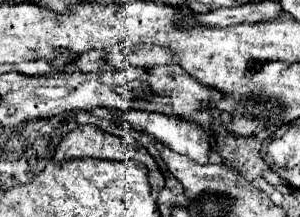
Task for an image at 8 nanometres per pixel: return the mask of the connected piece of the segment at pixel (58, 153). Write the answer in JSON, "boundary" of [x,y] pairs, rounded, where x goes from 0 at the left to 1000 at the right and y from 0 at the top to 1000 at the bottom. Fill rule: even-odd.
{"boundary":[[[283,571],[243,608],[230,608],[190,673],[183,691],[183,737],[210,747],[210,737],[230,737],[230,728],[277,728],[277,719],[310,719],[310,728],[350,728],[350,737],[463,737],[490,765],[490,820],[497,820],[497,848],[510,876],[537,876],[550,857],[550,811],[530,774],[530,756],[517,747],[517,728],[477,682],[463,673],[443,636],[403,636],[403,627],[383,627],[383,618],[357,618],[343,608],[337,590],[310,581],[310,571]]]}

